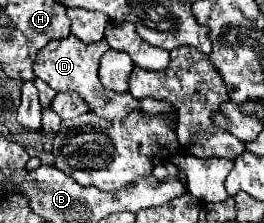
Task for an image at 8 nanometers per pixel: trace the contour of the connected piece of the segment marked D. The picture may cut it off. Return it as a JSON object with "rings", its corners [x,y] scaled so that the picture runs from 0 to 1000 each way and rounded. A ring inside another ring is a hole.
{"rings":[[[258,161],[242,179],[205,179],[189,188],[174,215],[159,215],[144,233],[136,287],[129,287],[129,332],[136,350],[167,359],[182,386],[197,386],[212,413],[250,413],[250,404],[295,404],[295,422],[311,422],[311,439],[333,457],[333,475],[348,484],[356,511],[402,529],[402,538],[455,538],[477,529],[492,502],[530,493],[538,511],[636,511],[652,520],[652,538],[667,547],[667,484],[644,457],[606,457],[606,448],[523,448],[492,422],[447,422],[447,413],[417,413],[402,404],[379,359],[371,359],[371,287],[379,287],[379,251],[409,224],[409,188],[364,188],[364,206],[326,206],[318,188],[295,188],[295,170]]]}

